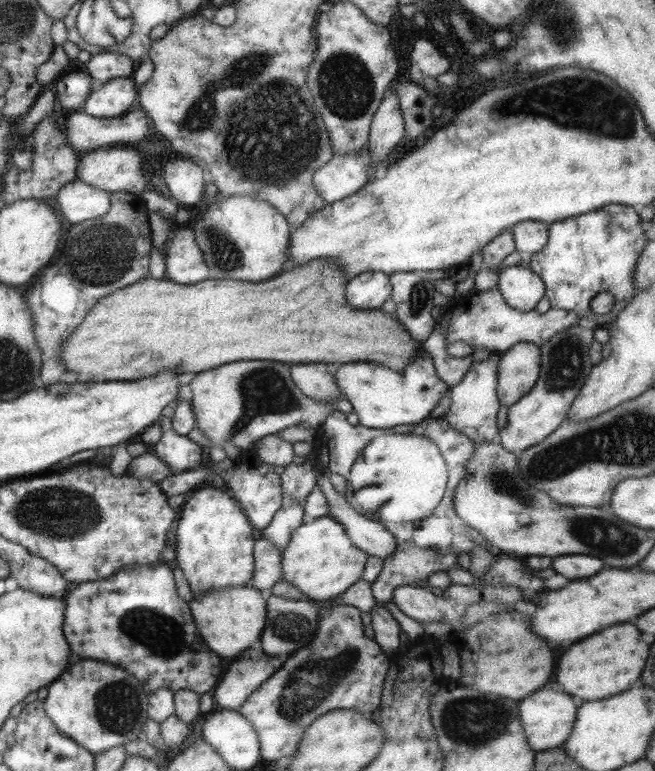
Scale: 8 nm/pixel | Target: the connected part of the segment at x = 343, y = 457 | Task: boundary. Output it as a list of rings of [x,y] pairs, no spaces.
[[[335,409],[323,419],[320,425],[314,428],[312,454],[314,455],[316,464],[321,468],[322,472],[335,472],[346,477],[359,451],[369,440],[371,440],[371,438],[376,437],[377,434],[381,434],[383,430],[367,428],[359,423],[351,425],[345,418],[346,415],[343,412]]]

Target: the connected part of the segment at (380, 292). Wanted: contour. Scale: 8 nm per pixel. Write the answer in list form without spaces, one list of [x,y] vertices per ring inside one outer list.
[[[367,271],[346,282],[346,301],[356,309],[375,310],[390,297],[392,291],[388,274]]]

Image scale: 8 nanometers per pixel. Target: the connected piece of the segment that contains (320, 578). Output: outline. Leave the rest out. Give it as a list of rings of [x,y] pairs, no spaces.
[[[330,516],[303,521],[291,533],[287,546],[280,553],[281,580],[315,601],[331,601],[358,582],[368,557],[349,540],[343,526]]]

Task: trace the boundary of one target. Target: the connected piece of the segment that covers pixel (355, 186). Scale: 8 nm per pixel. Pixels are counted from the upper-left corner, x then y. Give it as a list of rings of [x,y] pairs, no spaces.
[[[364,149],[345,156],[341,153],[333,154],[324,166],[312,174],[312,183],[325,204],[337,202],[343,197],[350,197],[367,184],[367,168]]]

